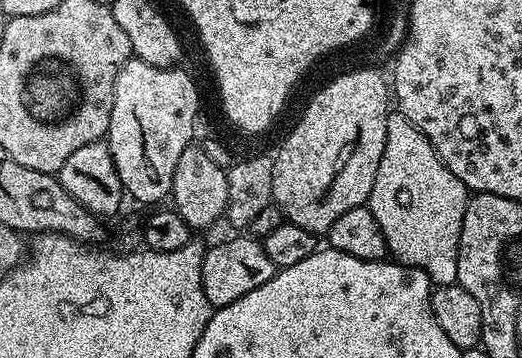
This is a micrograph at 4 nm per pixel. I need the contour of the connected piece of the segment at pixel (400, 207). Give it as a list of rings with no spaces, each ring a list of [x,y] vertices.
[[[392,113],[388,117],[384,157],[380,157],[380,169],[376,169],[376,185],[372,185],[369,209],[372,217],[380,225],[380,233],[384,233],[387,252],[397,262],[420,269],[428,273],[431,284],[443,287],[449,283],[457,283],[456,261],[458,260],[458,242],[460,241],[460,225],[464,221],[464,209],[468,198],[468,188],[444,165],[444,161],[436,153],[436,149],[400,113]]]

